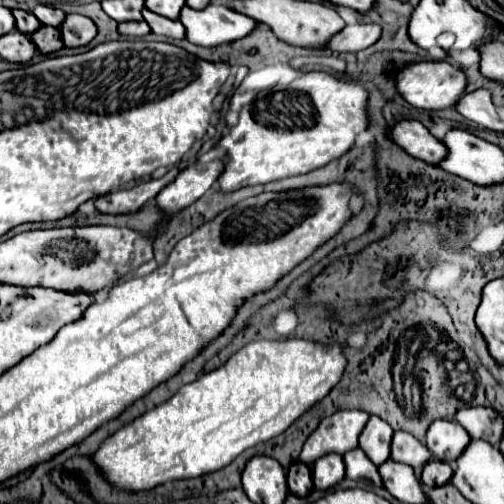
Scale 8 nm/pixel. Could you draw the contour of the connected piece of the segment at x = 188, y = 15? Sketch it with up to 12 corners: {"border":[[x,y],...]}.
{"border":[[224,5],[184,7],[194,45],[216,47],[250,35],[256,21]]}

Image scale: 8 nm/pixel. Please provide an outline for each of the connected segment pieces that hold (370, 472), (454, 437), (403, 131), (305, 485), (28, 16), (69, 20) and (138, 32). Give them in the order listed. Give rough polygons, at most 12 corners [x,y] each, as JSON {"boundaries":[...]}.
{"boundaries":[[[360,447],[344,455],[348,479],[382,487],[378,467]],[[434,421],[426,447],[450,465],[464,453],[468,433],[458,423]],[[414,119],[386,129],[408,155],[438,165],[446,147]],[[296,461],[288,469],[288,489],[306,497],[314,489],[306,463]],[[14,9],[16,29],[32,35],[40,21],[32,13]],[[66,15],[60,31],[66,47],[94,39],[96,25],[84,15]],[[146,21],[118,23],[124,37],[144,37],[150,33]]]}

